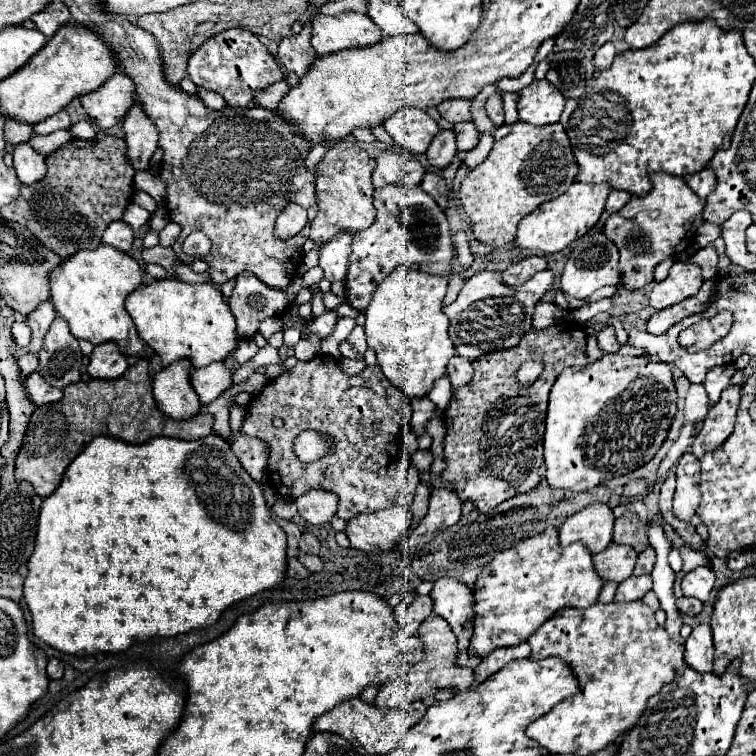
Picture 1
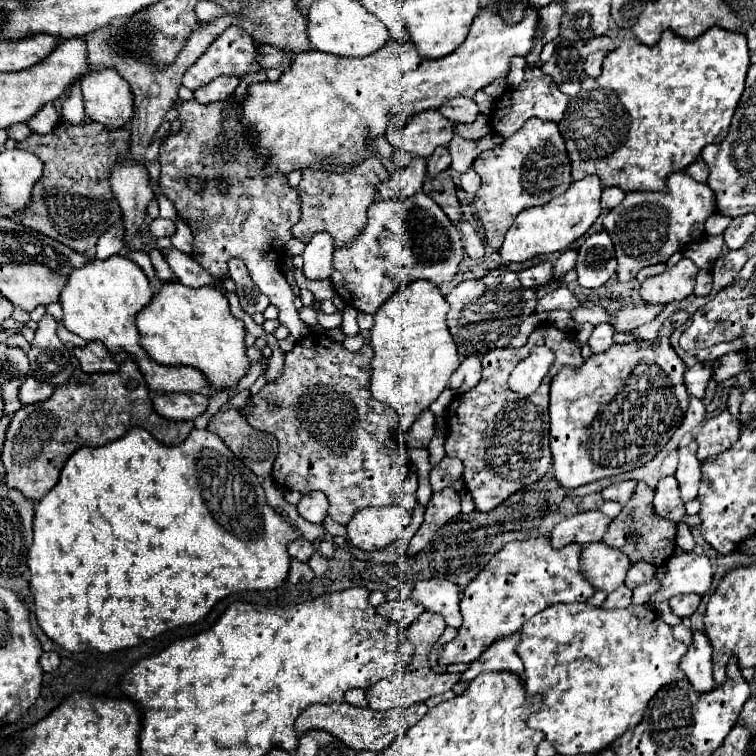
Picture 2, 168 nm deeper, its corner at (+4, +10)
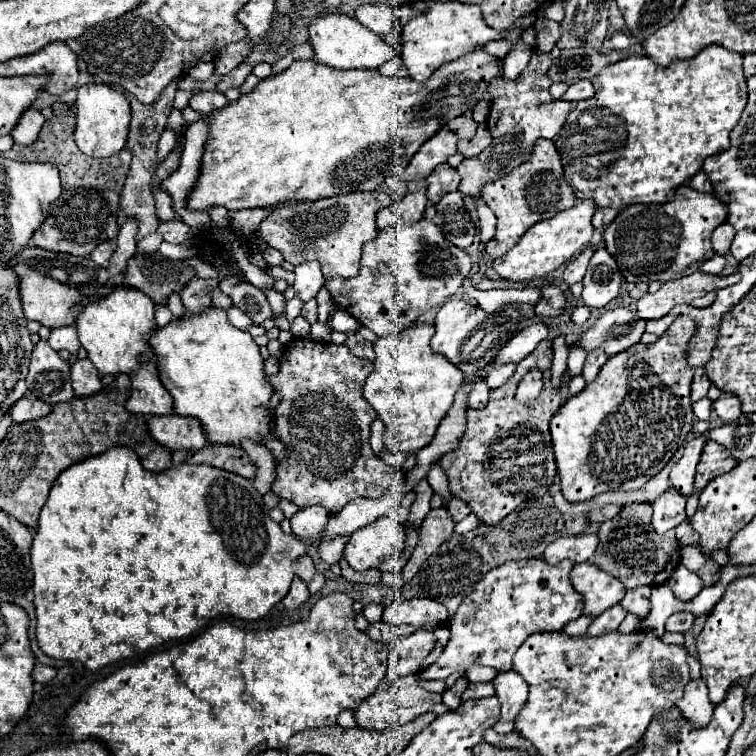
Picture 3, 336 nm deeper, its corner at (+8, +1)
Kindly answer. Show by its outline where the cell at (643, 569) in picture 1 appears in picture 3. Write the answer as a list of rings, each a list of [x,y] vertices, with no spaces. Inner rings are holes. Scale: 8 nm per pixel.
[[[636,587],[636,591],[628,591],[622,599],[622,607],[626,613],[634,613],[640,619],[650,613],[650,587]]]

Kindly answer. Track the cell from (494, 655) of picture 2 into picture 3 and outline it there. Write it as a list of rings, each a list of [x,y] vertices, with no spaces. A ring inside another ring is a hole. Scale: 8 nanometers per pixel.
[[[516,671],[498,673],[492,683],[496,687],[496,697],[500,699],[500,705],[502,705],[502,715],[500,715],[500,721],[494,725],[494,731],[498,735],[508,735],[514,731],[516,715],[526,703],[528,685]]]

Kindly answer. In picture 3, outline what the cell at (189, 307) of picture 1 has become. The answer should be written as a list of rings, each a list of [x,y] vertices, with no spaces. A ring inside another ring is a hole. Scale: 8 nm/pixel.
[[[208,311],[196,317],[174,319],[168,327],[156,329],[150,337],[150,345],[158,357],[158,371],[164,387],[174,399],[174,413],[182,417],[194,417],[204,429],[208,443],[232,443],[240,447],[244,439],[262,443],[272,431],[272,385],[264,373],[264,359],[258,353],[258,345],[248,331],[240,331],[228,323],[226,311]]]

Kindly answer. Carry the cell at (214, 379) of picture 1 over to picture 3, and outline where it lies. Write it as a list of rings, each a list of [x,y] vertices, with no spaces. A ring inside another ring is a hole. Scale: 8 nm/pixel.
[[[116,287],[108,297],[86,299],[80,305],[80,309],[82,313],[76,319],[78,337],[98,373],[100,375],[126,373],[132,381],[132,397],[126,403],[128,411],[140,415],[172,413],[172,395],[166,391],[158,377],[154,351],[146,347],[150,331],[158,329],[152,299],[148,299],[148,295],[140,291]]]

